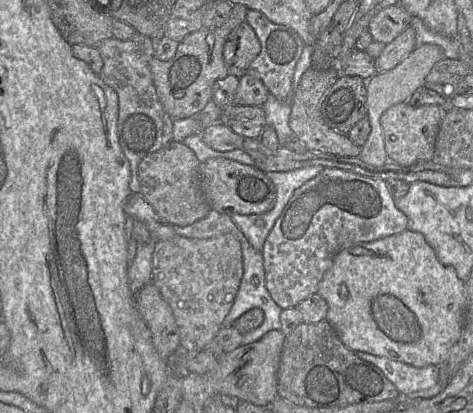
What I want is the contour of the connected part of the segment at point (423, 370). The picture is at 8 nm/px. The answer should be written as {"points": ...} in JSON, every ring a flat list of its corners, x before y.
{"points":[[355,351,355,353,359,358,376,365,401,395,428,389,438,382,439,369,436,365,414,367,364,351]]}

